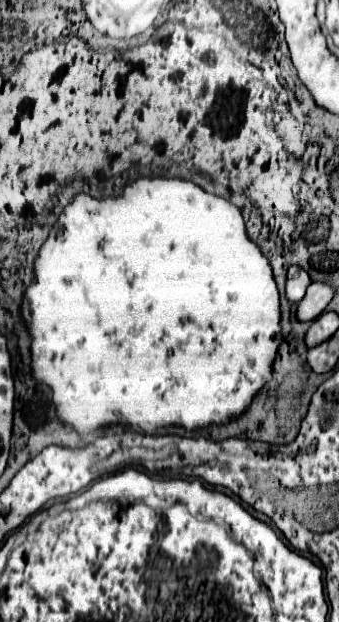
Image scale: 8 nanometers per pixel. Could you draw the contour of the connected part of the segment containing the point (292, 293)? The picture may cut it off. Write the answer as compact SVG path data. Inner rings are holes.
M289 267L287 273L287 287L285 287L285 295L291 303L299 303L307 291L307 287L311 285L311 277L303 267Z

